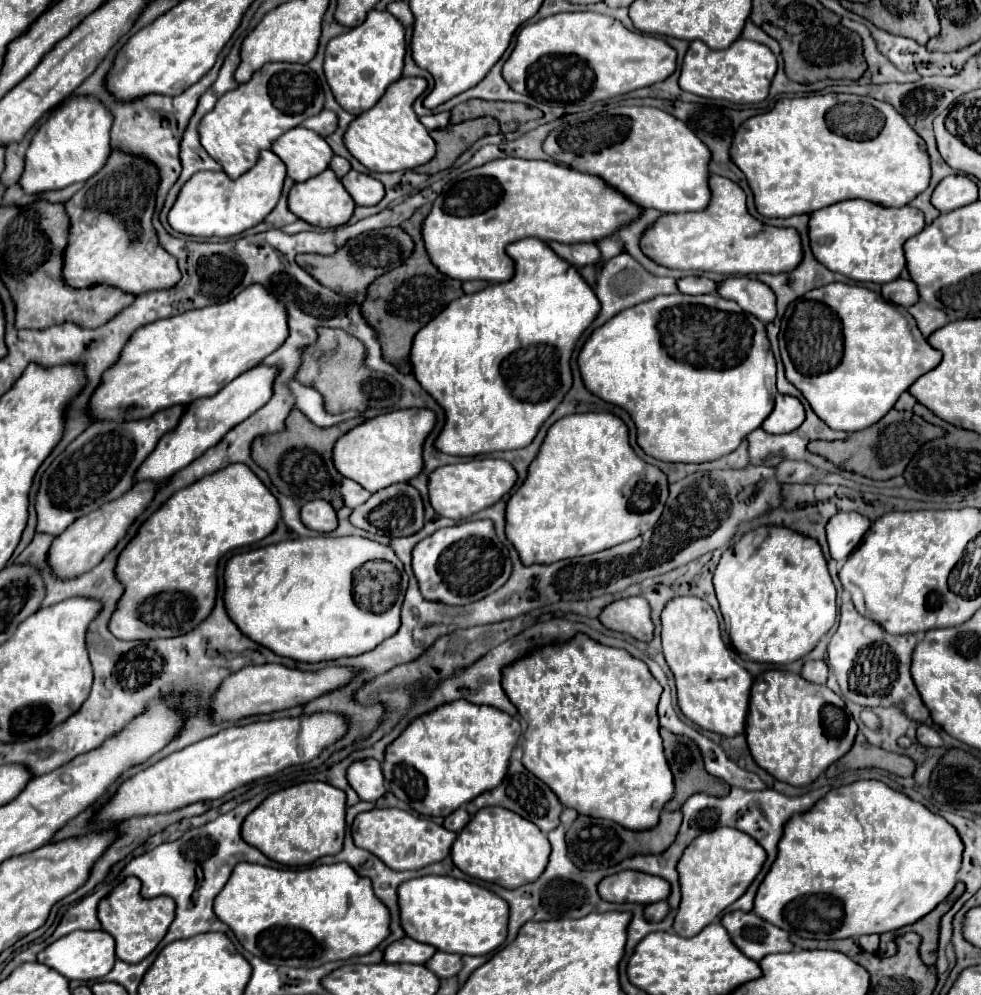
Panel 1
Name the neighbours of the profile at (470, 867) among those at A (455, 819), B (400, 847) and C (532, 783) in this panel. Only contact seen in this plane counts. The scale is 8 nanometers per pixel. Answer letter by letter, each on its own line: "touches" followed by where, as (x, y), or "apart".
A: touches (465, 826)
B: touches (451, 845)
C: touches (515, 813)

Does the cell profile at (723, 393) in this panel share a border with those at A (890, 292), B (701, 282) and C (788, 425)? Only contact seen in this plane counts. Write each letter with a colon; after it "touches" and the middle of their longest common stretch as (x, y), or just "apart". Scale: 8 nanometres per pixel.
A: apart
B: touches (697, 294)
C: touches (765, 418)

